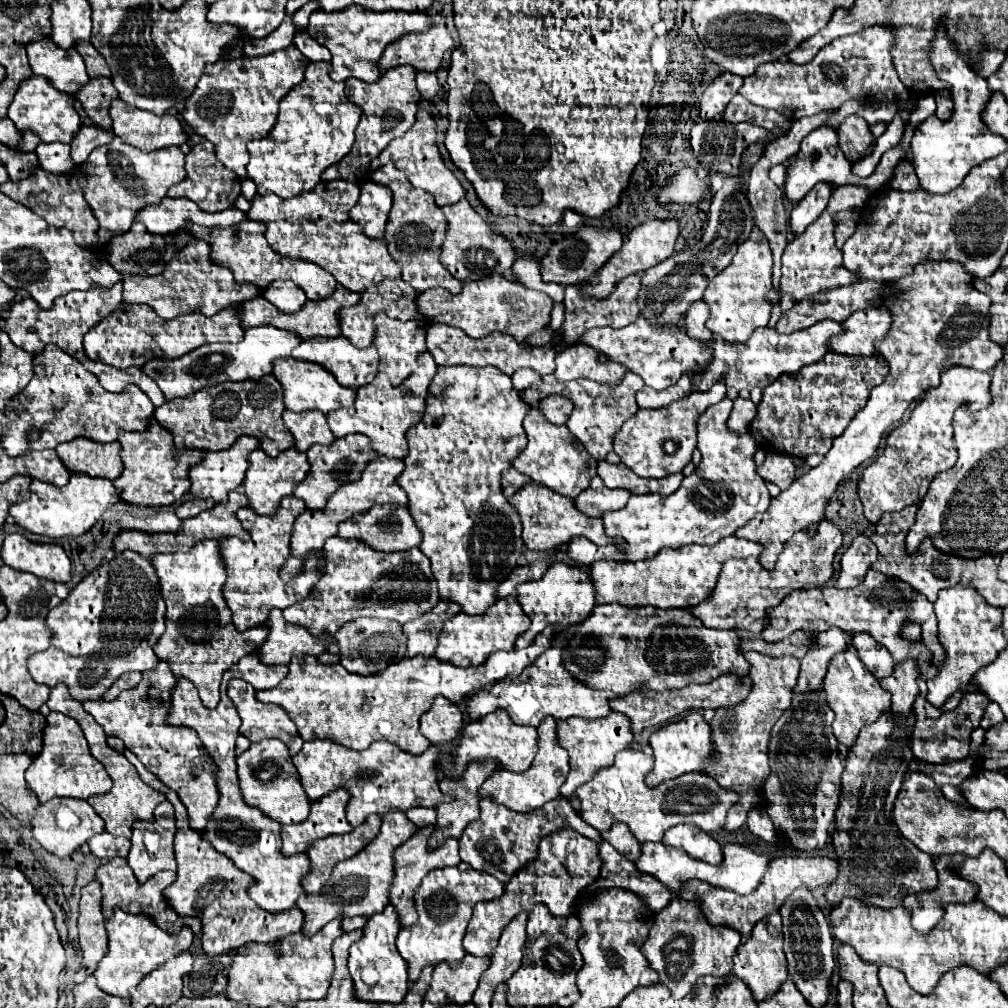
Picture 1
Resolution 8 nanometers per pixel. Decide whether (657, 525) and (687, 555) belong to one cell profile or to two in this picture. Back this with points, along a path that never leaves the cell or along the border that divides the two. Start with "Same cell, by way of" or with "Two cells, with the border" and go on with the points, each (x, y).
Two cells, with the border (590, 566), (601, 559), (616, 562), (648, 561), (655, 558), (661, 549), (680, 549), (685, 545), (713, 546), (722, 538), (734, 535)

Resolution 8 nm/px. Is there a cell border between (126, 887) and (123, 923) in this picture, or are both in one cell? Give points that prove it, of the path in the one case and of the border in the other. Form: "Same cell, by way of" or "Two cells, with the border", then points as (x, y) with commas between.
Two cells, with the border (105, 920), (113, 916), (115, 909), (124, 910), (125, 913), (133, 915), (145, 914), (147, 917), (152, 918)

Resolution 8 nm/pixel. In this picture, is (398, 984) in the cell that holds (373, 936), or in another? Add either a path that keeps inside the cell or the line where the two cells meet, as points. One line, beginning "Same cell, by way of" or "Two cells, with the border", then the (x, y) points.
Same cell, by way of (375, 947), (395, 966)

